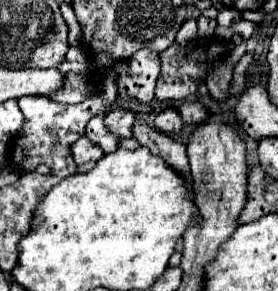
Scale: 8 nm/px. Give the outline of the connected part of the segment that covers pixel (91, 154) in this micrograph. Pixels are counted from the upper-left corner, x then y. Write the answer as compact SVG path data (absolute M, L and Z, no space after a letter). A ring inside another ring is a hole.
M80 137L78 141L74 141L74 145L70 145L70 153L72 153L76 165L84 165L88 161L98 161L104 155L88 137Z

